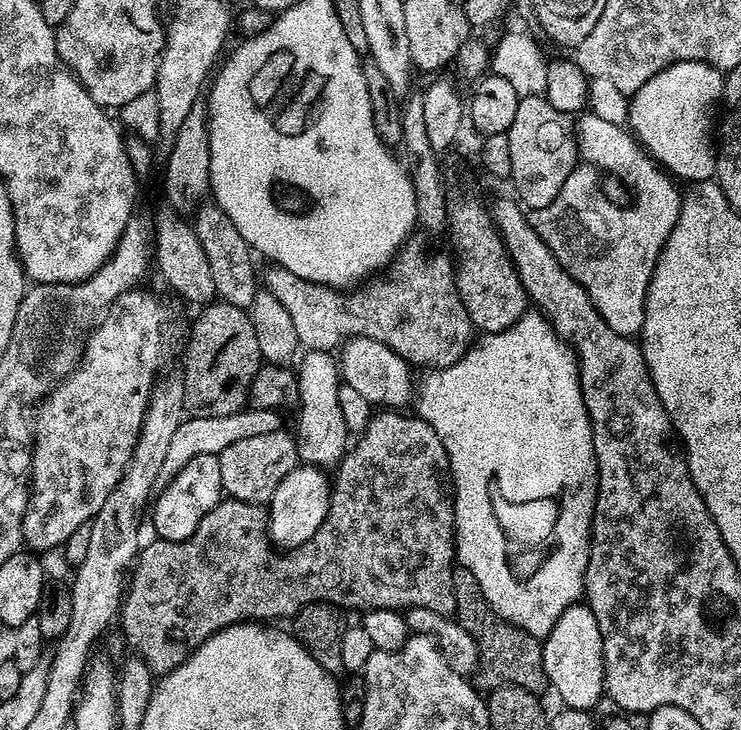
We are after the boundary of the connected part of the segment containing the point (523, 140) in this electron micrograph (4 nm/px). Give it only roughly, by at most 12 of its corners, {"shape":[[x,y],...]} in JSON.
{"shape":[[521,96],[506,135],[510,183],[532,210],[578,163],[576,120]]}

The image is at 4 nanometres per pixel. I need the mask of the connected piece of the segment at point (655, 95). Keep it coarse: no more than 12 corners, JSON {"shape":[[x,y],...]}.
{"shape":[[677,60],[631,93],[627,127],[677,181],[715,177],[725,73]]}

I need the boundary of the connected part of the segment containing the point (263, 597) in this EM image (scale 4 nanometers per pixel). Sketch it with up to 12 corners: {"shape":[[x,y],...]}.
{"shape":[[380,410],[277,554],[221,499],[141,547],[118,625],[153,674],[318,602],[456,610],[442,438]]}

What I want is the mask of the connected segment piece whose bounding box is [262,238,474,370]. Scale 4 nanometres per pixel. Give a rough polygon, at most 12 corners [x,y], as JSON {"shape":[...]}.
{"shape":[[405,240],[350,294],[279,266],[262,284],[305,349],[352,336],[409,365],[472,347],[453,257]]}

